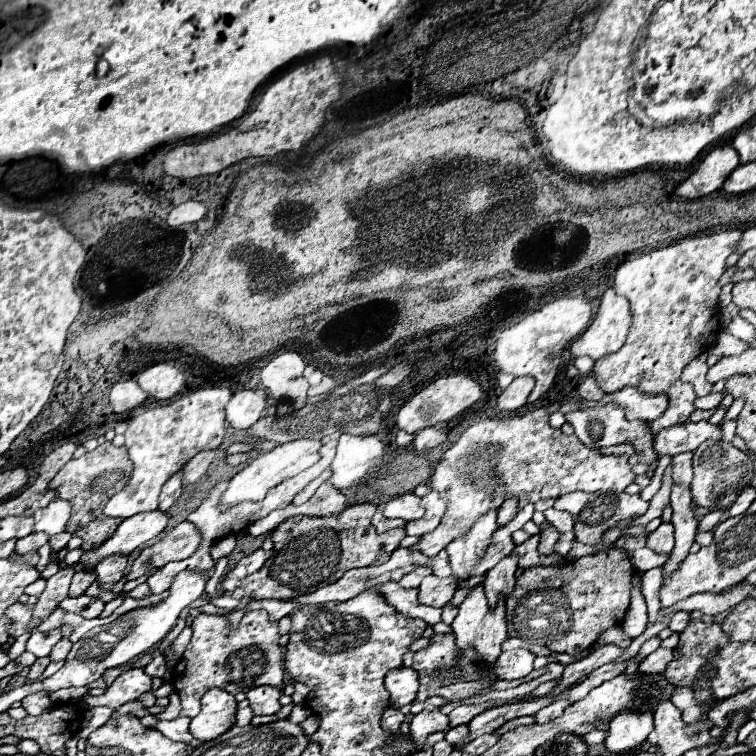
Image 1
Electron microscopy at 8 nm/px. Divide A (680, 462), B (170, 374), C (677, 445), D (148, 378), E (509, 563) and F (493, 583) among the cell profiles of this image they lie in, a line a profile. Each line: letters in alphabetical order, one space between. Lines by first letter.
A
B D
C
E F

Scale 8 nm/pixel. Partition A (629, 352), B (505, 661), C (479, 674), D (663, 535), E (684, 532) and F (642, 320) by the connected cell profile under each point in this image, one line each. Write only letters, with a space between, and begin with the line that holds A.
A F
B
C
D
E

